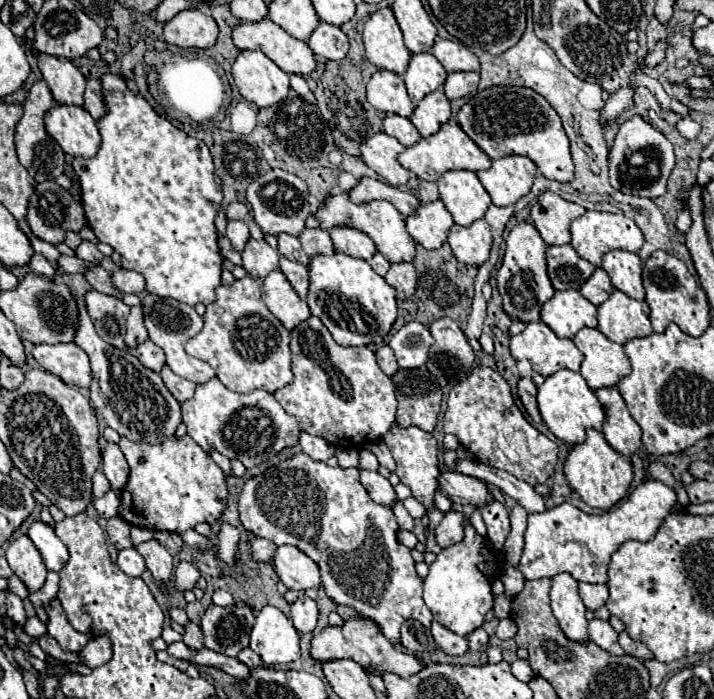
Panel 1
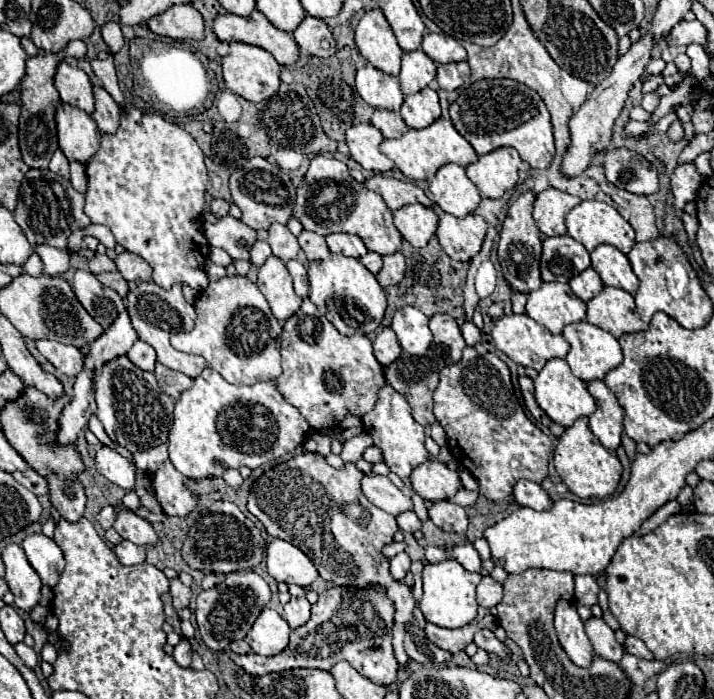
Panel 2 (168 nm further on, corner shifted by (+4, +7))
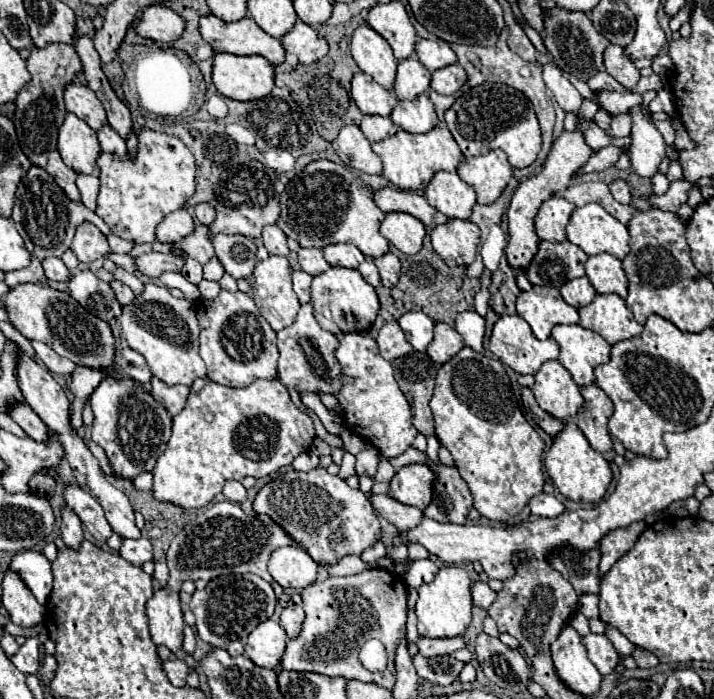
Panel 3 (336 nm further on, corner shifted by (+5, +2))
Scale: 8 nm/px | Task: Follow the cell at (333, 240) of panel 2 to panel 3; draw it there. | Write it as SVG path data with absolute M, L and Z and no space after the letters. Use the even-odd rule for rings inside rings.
M328 244L324 248L324 258L330 266L356 268L364 260L364 254L354 244Z

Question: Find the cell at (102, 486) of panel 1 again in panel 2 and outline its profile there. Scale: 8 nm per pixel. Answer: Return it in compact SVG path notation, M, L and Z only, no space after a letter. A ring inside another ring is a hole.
M101 447L97 449L95 455L95 467L97 471L107 477L111 483L123 487L123 489L133 489L135 487L135 465L121 457L115 449L111 447Z

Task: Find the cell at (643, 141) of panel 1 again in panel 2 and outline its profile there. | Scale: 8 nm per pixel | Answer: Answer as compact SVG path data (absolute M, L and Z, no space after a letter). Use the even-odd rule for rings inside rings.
M613 149L605 155L605 175L615 185L635 195L659 191L655 167L629 149Z

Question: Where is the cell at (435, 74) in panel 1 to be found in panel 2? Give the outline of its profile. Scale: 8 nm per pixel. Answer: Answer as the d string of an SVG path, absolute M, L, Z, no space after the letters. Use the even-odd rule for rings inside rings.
M421 49L403 53L399 83L401 83L401 91L405 95L413 95L413 93L421 91L433 79L435 79L435 63Z

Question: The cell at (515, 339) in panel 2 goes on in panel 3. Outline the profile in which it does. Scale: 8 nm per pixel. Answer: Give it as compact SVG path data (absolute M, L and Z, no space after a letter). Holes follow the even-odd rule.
M500 316L498 322L494 324L494 330L492 330L492 336L490 336L490 352L500 362L510 366L518 374L536 374L544 362L558 360L560 346L558 346L558 342L554 342L554 338L548 338L544 342L538 340L532 334L528 322L522 320L520 316Z

